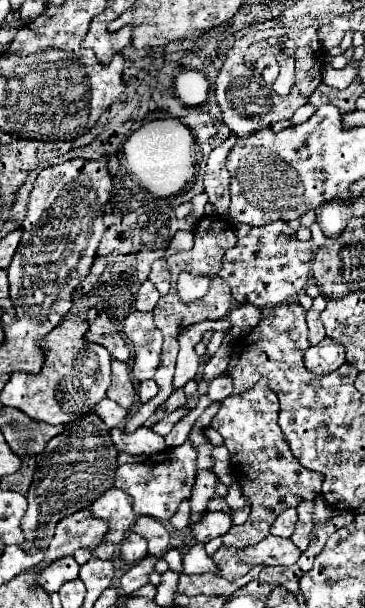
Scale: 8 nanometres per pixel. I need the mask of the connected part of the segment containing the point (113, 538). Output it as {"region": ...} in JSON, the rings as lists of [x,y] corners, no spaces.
{"region":[[[118,488],[106,490],[90,508],[94,516],[110,522],[110,530],[104,540],[110,540],[114,544],[122,542],[122,532],[128,532],[136,518],[132,510],[132,498]]]}

